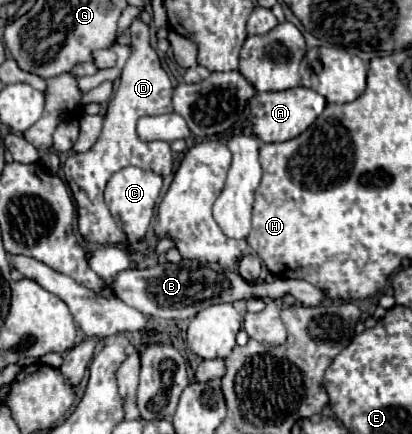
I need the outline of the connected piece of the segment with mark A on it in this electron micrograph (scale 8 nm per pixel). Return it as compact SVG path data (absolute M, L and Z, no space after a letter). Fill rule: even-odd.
M296 86L282 92L258 92L250 100L250 112L252 112L252 132L262 142L286 142L302 134L324 110L326 100L316 94L312 88Z

